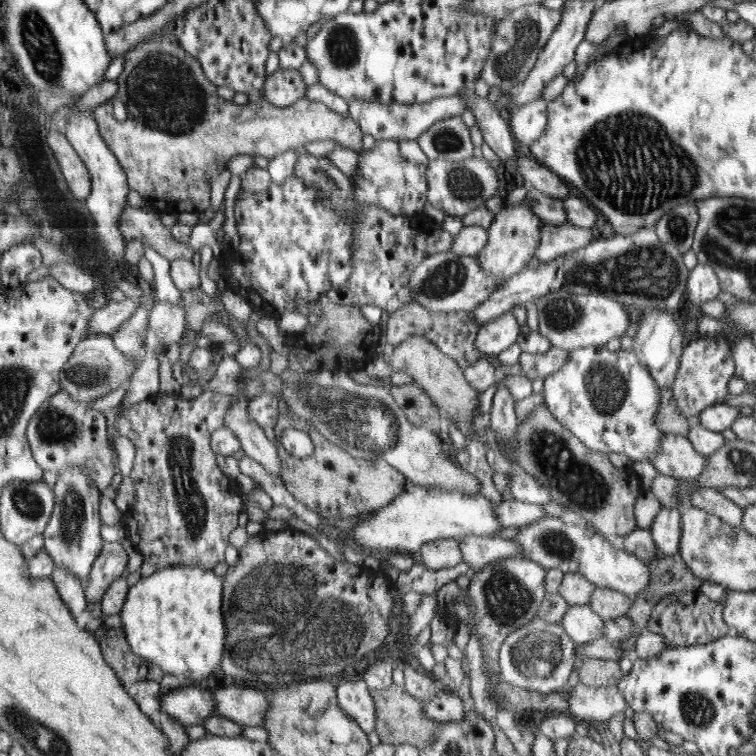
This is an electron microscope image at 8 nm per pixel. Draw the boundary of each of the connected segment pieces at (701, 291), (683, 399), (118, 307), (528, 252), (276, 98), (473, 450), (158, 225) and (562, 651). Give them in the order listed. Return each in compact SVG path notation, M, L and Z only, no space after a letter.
M698 263L690 270L685 291L686 305L704 305L707 301L717 298L720 292L717 275L710 266Z
M726 335L723 338L716 338L716 340L698 336L682 351L678 373L676 373L674 385L670 390L673 393L677 410L686 418L698 416L706 408L719 402L723 403L724 397L729 394L728 383L736 370L729 344L731 344L731 336Z
M128 298L122 302L108 300L106 306L98 308L89 322L89 335L112 336L119 327L129 321L134 313L140 310L140 303L137 300Z
M522 200L520 205L505 201L502 210L494 216L488 228L486 245L476 257L483 272L504 281L530 265L530 260L536 257L538 245L541 244L542 224L540 216L534 214L533 208L526 206L526 200Z
M278 68L272 75L265 78L263 98L274 103L274 106L284 108L306 97L306 87L298 69Z
M466 436L466 443L466 450L460 451L456 455L458 465L478 478L478 481L481 482L480 493L482 495L492 503L500 503L505 496L496 489L494 484L492 478L494 471L488 464L485 444L474 436Z
M126 204L126 210L122 212L121 232L126 241L138 238L152 245L169 262L178 258L192 260L195 253L189 244L176 242L170 229L164 228L160 218L148 208L136 209Z
M538 617L514 630L501 646L501 679L515 688L523 688L533 694L558 692L567 684L577 657L577 645L560 622L548 623Z

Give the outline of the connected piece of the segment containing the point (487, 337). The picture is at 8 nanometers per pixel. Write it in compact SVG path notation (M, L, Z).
M512 311L484 324L477 334L476 346L482 355L496 357L512 344L517 343L518 322Z

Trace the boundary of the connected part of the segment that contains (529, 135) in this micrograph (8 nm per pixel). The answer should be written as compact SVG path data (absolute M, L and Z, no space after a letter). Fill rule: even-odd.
M543 98L529 102L529 104L522 105L520 109L514 109L507 119L512 129L512 134L514 134L514 138L518 140L524 151L544 133L548 120L547 102Z

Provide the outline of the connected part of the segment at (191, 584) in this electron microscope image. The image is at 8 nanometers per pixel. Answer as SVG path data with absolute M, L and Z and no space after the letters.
M176 565L157 569L148 577L142 577L128 589L126 601L120 609L121 626L126 630L130 650L154 662L156 666L172 674L184 683L208 678L216 666L220 666L224 643L226 643L226 624L222 616L223 579L214 571L202 567Z

